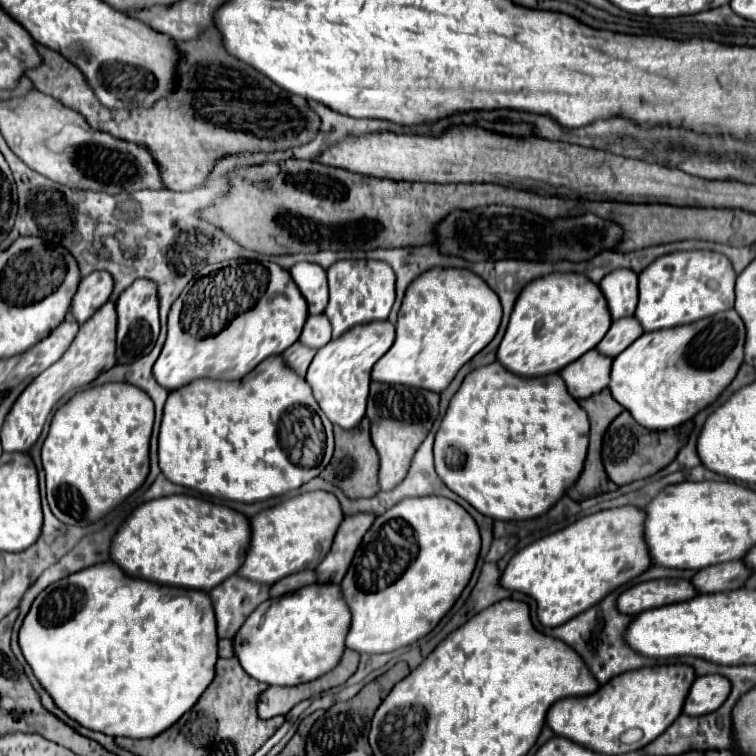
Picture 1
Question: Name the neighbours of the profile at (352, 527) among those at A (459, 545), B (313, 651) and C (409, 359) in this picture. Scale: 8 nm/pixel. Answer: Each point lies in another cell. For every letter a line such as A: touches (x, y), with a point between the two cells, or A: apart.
A: touches (356, 550)
B: touches (327, 583)
C: apart

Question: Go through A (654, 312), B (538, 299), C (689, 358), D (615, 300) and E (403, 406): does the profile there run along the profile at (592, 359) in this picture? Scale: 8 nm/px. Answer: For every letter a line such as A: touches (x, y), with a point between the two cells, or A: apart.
A: apart
B: touches (577, 359)
C: touches (609, 373)
D: apart
E: apart

